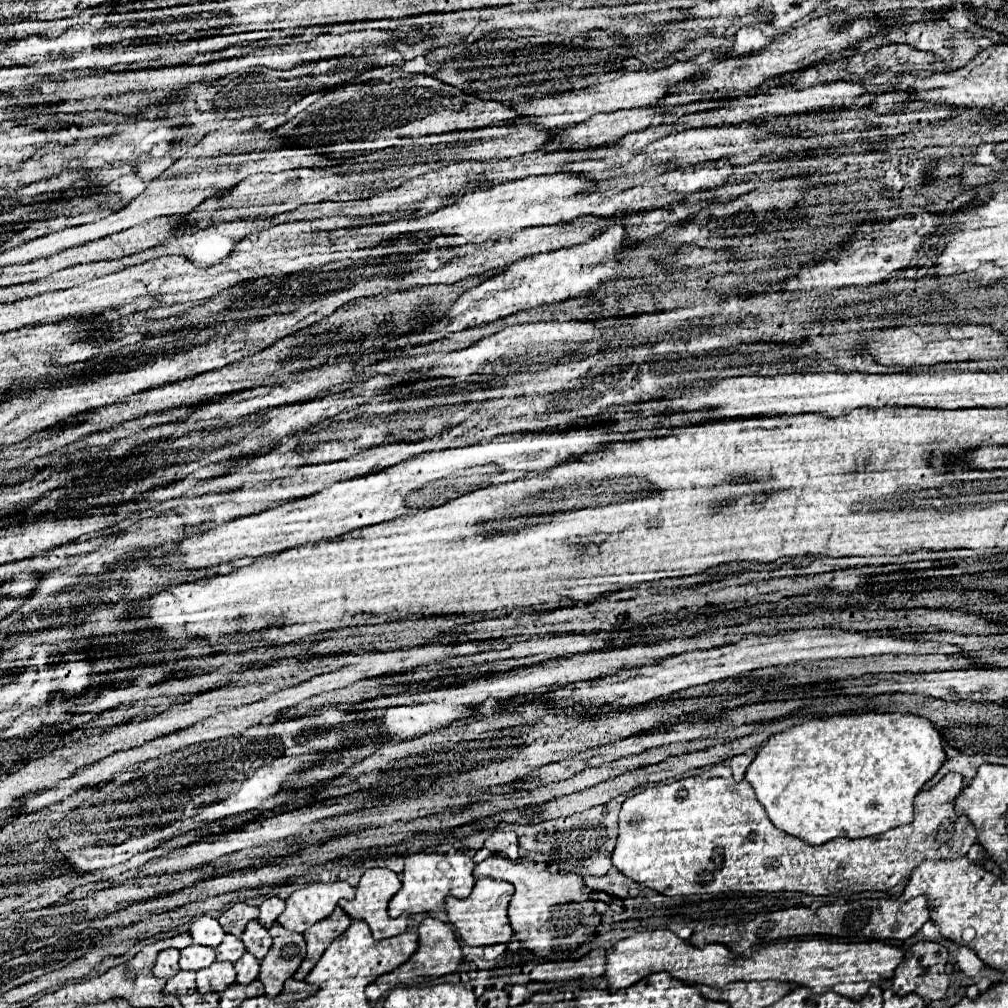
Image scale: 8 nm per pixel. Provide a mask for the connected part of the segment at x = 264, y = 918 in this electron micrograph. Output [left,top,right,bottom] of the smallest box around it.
[259,897,285,929]

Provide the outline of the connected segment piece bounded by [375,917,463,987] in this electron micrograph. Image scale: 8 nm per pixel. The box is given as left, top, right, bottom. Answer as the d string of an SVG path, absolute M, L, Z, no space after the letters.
M427 917L419 925L419 949L417 949L417 953L405 965L401 965L397 973L383 975L375 983L393 987L393 985L397 985L395 977L399 979L399 985L411 985L415 979L421 979L421 977L443 977L443 975L459 971L461 961L463 961L463 951L461 951L461 945L457 943L457 939L455 939L455 933L453 933L451 925Z

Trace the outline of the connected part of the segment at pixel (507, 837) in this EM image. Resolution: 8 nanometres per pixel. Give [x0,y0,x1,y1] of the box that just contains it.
[485,831,517,855]

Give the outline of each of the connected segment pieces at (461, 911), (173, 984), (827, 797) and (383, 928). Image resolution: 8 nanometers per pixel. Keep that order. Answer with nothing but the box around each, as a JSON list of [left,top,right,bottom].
[[447,879,513,945],[165,971,197,995],[745,713,945,845],[339,867,407,941]]

